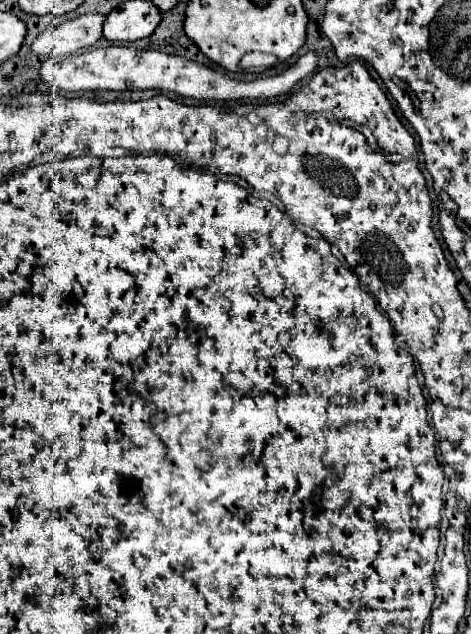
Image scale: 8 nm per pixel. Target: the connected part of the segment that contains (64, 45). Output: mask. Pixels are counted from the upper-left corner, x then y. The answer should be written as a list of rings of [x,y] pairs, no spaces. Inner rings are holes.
[[[84,14],[80,18],[50,26],[30,46],[36,56],[70,56],[94,46],[102,38],[104,16]]]

